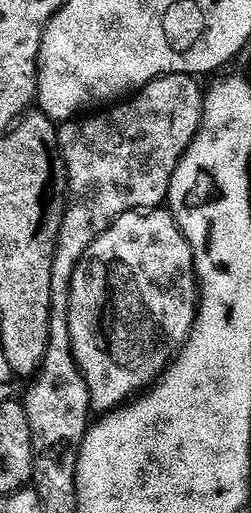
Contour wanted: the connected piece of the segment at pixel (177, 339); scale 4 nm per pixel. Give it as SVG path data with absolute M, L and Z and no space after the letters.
M140 210L127 212L111 221L111 225L91 243L89 250L83 255L82 262L75 267L75 273L71 279L71 297L67 307L71 349L75 351L75 357L79 363L79 371L82 372L85 378L87 389L91 395L91 406L96 413L106 414L115 411L116 408L128 403L136 394L148 389L159 378L167 365L175 359L179 349L187 343L188 337L191 336L191 328L195 324L197 305L200 299L201 292L197 287L195 274L195 255L170 211Z

